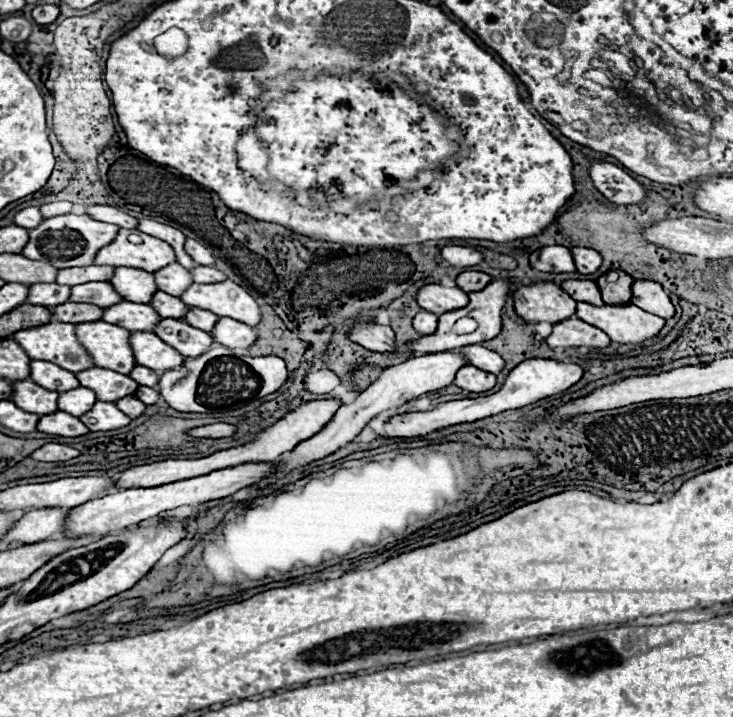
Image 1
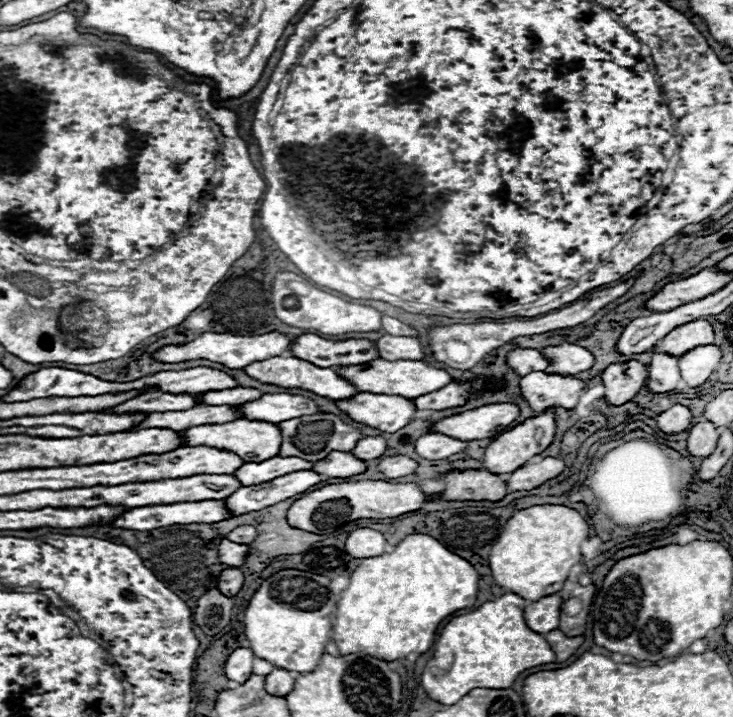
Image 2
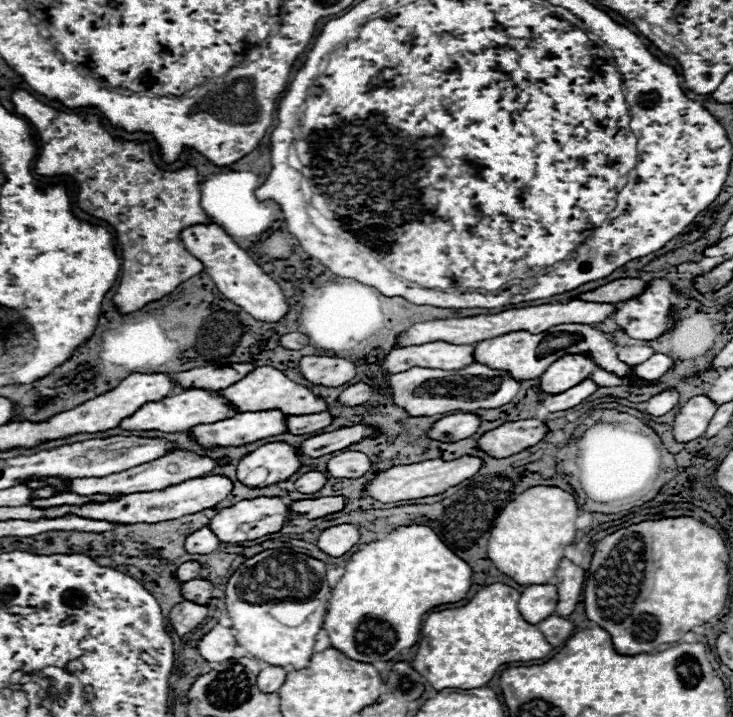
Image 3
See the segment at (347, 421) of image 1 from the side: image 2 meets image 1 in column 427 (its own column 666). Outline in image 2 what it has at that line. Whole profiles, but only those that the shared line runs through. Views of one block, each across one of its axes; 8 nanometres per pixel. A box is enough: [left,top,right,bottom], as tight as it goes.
[648,354,680,394]

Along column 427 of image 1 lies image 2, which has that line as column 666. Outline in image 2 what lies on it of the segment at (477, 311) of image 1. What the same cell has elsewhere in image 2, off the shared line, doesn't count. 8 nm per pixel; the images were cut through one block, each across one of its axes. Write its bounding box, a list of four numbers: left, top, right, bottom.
[662,318,714,356]

